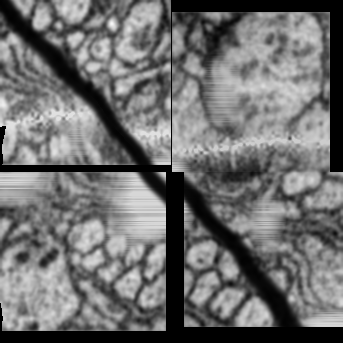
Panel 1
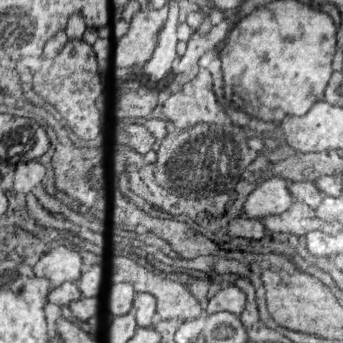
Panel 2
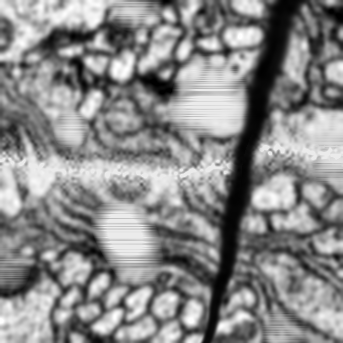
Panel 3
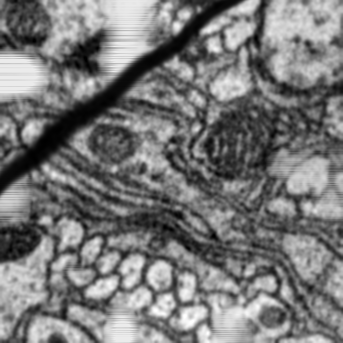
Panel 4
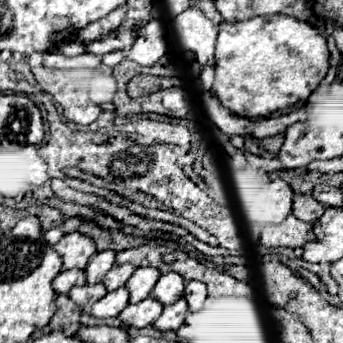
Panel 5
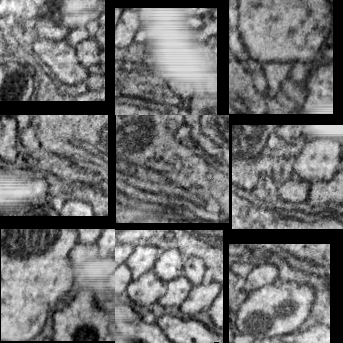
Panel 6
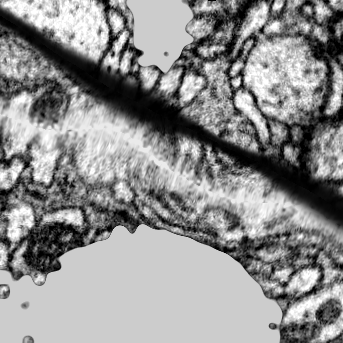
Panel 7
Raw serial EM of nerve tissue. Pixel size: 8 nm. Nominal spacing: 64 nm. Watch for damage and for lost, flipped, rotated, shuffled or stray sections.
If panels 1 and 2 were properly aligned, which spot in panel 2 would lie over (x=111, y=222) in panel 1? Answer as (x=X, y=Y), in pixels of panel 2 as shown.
(x=83, y=261)

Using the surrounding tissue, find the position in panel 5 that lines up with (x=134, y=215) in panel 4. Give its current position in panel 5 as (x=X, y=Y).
(x=146, y=234)

